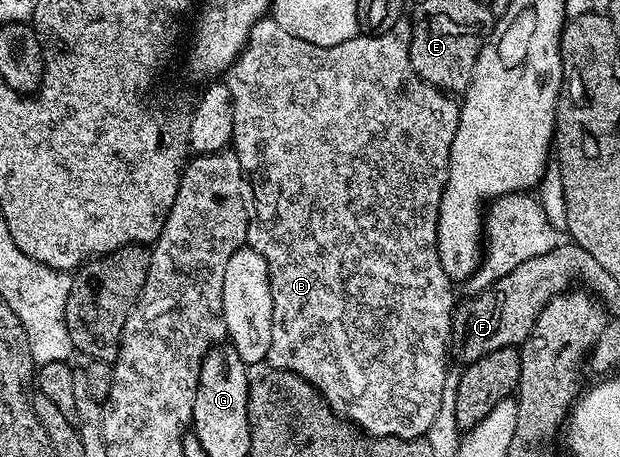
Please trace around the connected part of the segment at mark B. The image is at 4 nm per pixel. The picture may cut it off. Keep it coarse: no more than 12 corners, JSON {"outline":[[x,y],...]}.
{"outline":[[410,22],[224,75],[271,366],[425,436],[459,103]]}

